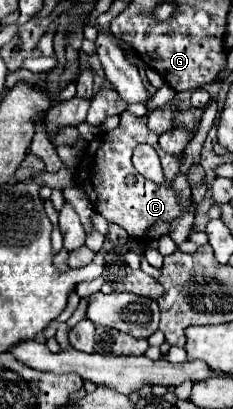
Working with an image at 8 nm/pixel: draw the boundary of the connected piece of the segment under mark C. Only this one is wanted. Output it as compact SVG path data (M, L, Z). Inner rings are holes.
M124 111L120 115L120 125L114 131L100 133L86 145L86 149L82 151L80 163L74 171L74 183L86 193L86 197L94 205L94 211L100 213L108 223L116 223L128 235L132 235L132 239L136 239L140 243L148 243L148 241L160 239L164 235L170 235L174 221L178 217L182 217L184 213L188 213L188 211L196 213L196 205L192 201L188 207L180 205L178 193L172 187L174 177L180 173L180 159L182 159L182 155L172 155L172 153L166 153L160 149L158 135L148 129L146 117L136 117L128 111ZM140 143L148 143L158 153L162 153L162 171L164 171L162 183L148 181L134 169L132 151ZM128 177L134 177L132 185L126 183Z

